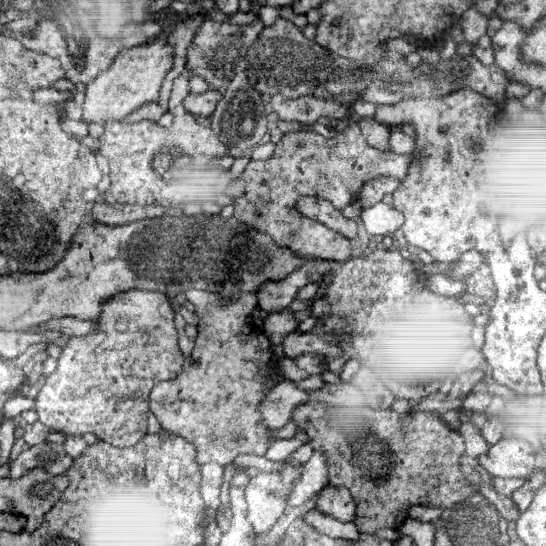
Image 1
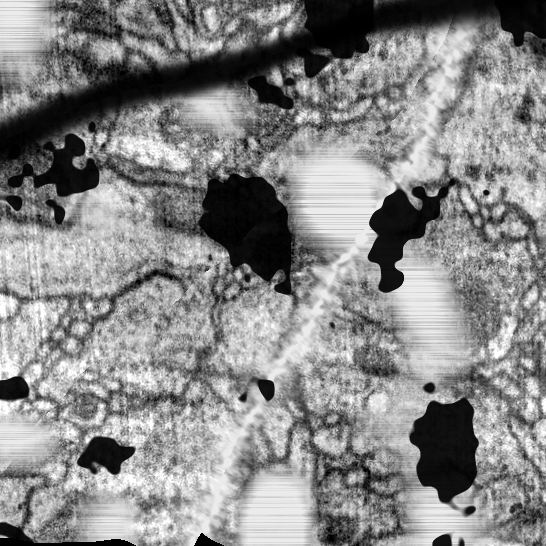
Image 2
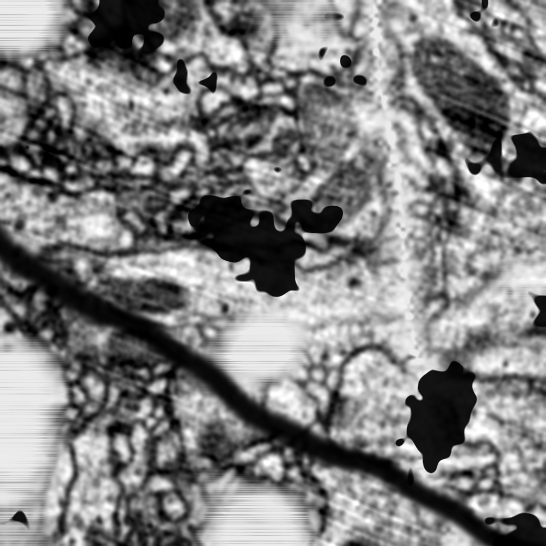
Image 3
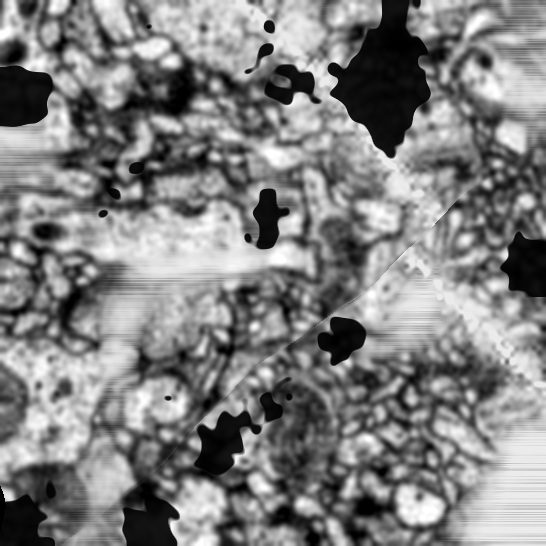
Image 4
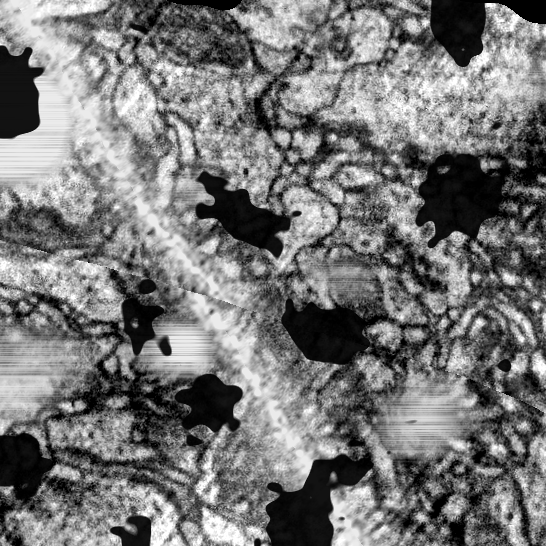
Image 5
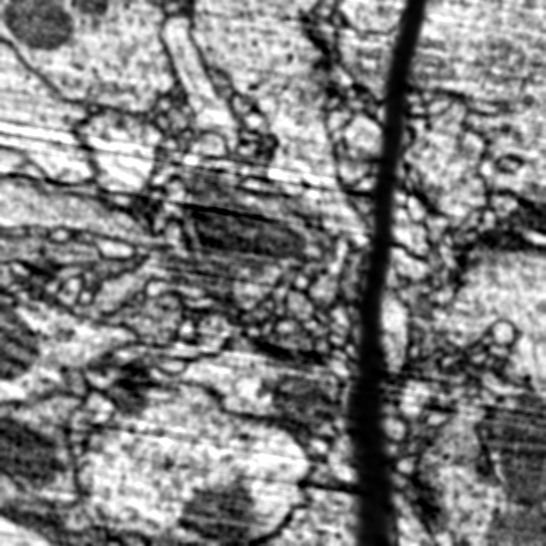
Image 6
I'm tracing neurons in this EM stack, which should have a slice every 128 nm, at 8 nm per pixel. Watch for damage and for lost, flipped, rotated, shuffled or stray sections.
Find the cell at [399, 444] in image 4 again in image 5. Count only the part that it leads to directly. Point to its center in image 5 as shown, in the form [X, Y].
[360, 501]

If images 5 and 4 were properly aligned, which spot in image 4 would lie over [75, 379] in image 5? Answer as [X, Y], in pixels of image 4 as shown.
[147, 337]

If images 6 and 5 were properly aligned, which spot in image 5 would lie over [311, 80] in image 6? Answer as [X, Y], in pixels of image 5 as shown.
[253, 156]

